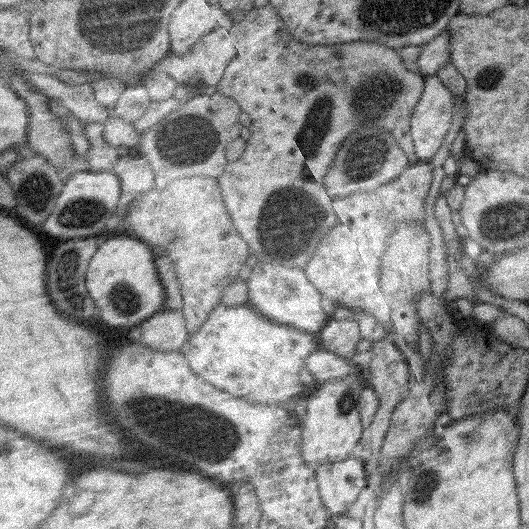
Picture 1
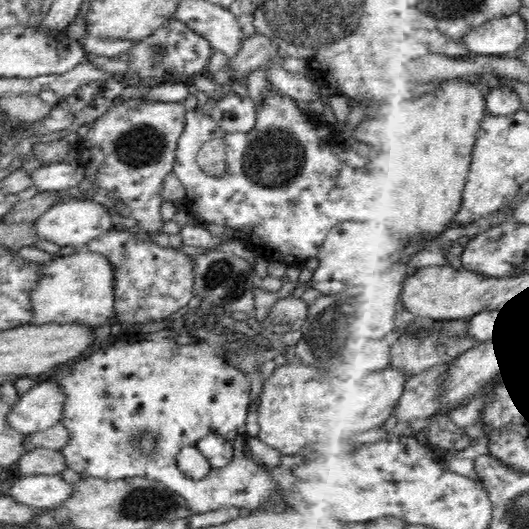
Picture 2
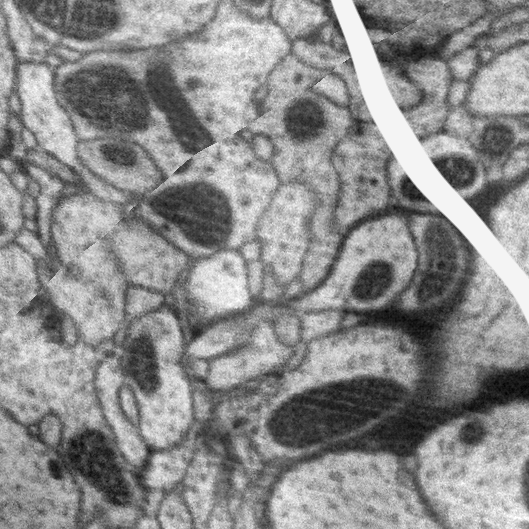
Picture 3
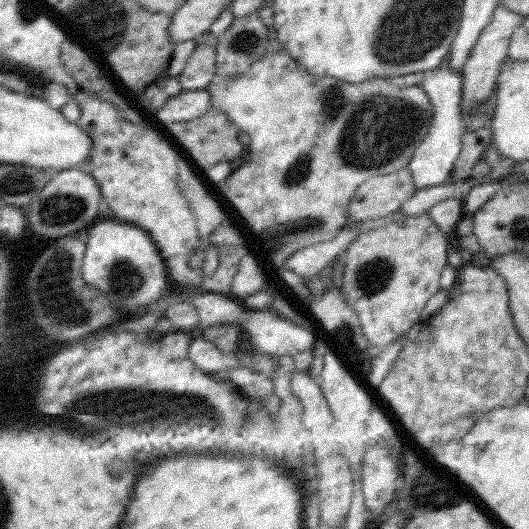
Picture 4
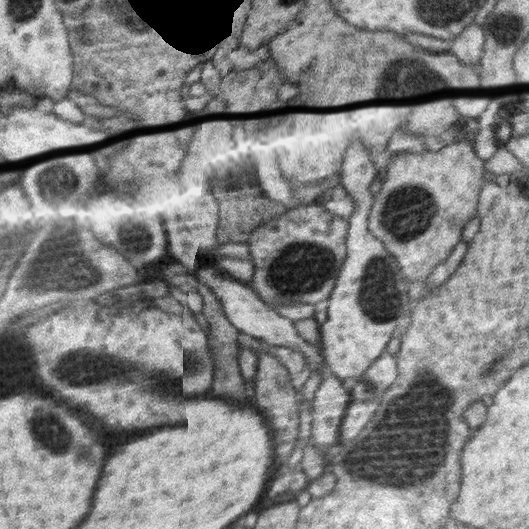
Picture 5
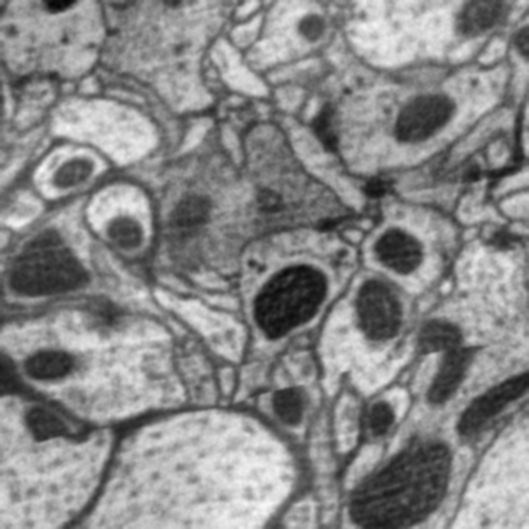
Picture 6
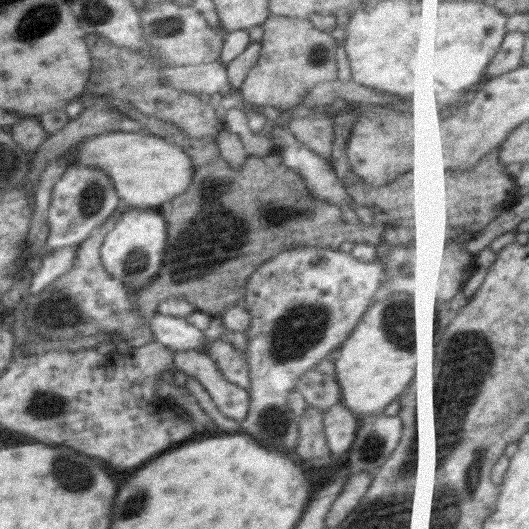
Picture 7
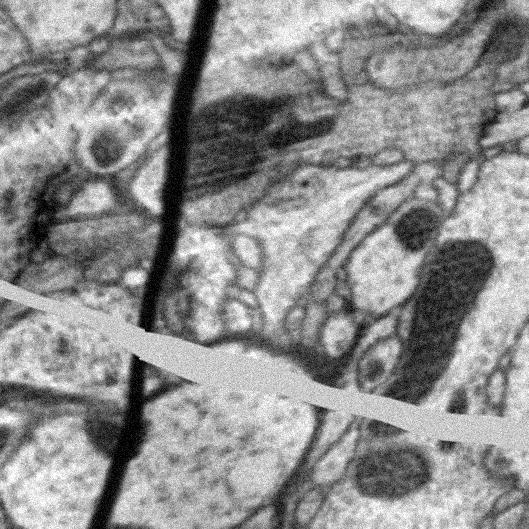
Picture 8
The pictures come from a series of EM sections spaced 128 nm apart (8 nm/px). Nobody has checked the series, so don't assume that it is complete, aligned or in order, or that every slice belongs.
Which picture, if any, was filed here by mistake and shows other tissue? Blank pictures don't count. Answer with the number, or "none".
2

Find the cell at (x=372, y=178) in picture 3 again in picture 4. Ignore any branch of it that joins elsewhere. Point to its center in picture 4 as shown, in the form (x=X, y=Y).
(x=139, y=174)

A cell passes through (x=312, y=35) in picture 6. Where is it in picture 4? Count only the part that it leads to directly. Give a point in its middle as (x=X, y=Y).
(x=239, y=48)

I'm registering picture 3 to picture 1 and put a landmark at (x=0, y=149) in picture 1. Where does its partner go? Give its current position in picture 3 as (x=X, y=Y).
(x=528, y=100)

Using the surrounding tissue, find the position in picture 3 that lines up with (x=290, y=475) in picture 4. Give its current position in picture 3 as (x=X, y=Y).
(x=265, y=477)

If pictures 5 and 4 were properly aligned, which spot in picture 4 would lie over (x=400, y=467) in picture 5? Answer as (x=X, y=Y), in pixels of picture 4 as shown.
(x=446, y=498)

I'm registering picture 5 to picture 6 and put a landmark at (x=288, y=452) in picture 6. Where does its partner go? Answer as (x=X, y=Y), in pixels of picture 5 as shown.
(x=277, y=421)

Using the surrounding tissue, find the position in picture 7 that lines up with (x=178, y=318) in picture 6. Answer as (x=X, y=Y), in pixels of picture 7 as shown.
(x=182, y=346)

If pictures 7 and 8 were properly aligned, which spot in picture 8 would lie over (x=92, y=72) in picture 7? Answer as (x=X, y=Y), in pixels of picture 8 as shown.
(x=123, y=12)

